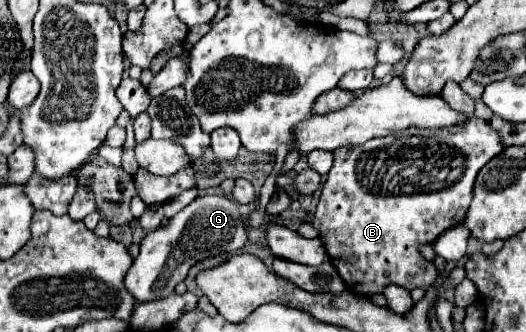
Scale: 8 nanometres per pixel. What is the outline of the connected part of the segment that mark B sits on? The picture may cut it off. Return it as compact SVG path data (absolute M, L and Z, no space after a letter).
M470 118L468 122L464 122L464 126L452 126L452 130L418 130L412 126L412 130L402 130L400 134L392 134L392 136L386 136L386 138L374 138L374 140L368 140L366 144L362 146L346 146L346 148L338 148L334 152L334 166L330 168L328 172L328 178L324 182L324 188L322 188L322 196L320 196L320 202L316 206L316 212L314 212L314 218L312 218L312 226L318 230L318 238L322 240L330 260L340 260L340 262L332 262L334 268L338 270L338 274L342 276L346 288L354 294L360 294L360 296L372 296L372 294L382 294L386 286L390 284L396 284L396 286L402 286L406 288L408 292L414 290L414 288L432 288L436 286L436 280L438 280L438 270L432 262L424 260L422 254L420 254L420 246L422 244L432 244L442 232L450 230L452 226L458 226L464 222L464 214L472 202L472 190L474 190L474 182L476 182L476 174L480 172L480 168L490 162L496 154L500 154L504 148L504 144L500 142L500 134L496 134L496 130L492 126L488 126L488 122L480 120L480 118Z

